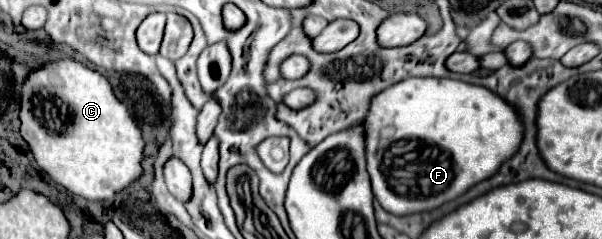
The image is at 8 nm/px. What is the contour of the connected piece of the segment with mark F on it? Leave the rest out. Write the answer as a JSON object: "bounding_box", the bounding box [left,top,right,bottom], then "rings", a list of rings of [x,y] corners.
{"bounding_box":[365,78,523,216],"rings":[[[407,78],[399,84],[383,90],[381,94],[377,94],[371,100],[371,108],[365,118],[365,134],[367,134],[367,170],[371,176],[371,186],[373,186],[375,198],[389,214],[409,216],[409,214],[435,210],[435,208],[443,206],[445,202],[459,198],[475,184],[491,178],[491,174],[495,174],[495,170],[499,170],[499,166],[503,166],[503,162],[507,162],[507,158],[511,158],[511,154],[515,154],[515,150],[519,150],[519,134],[523,134],[523,126],[519,126],[519,114],[515,114],[515,110],[511,110],[511,106],[507,106],[507,102],[503,102],[503,98],[499,98],[495,92],[487,90],[485,86],[475,86],[475,84],[467,84],[467,82],[453,80],[453,78]]]}

